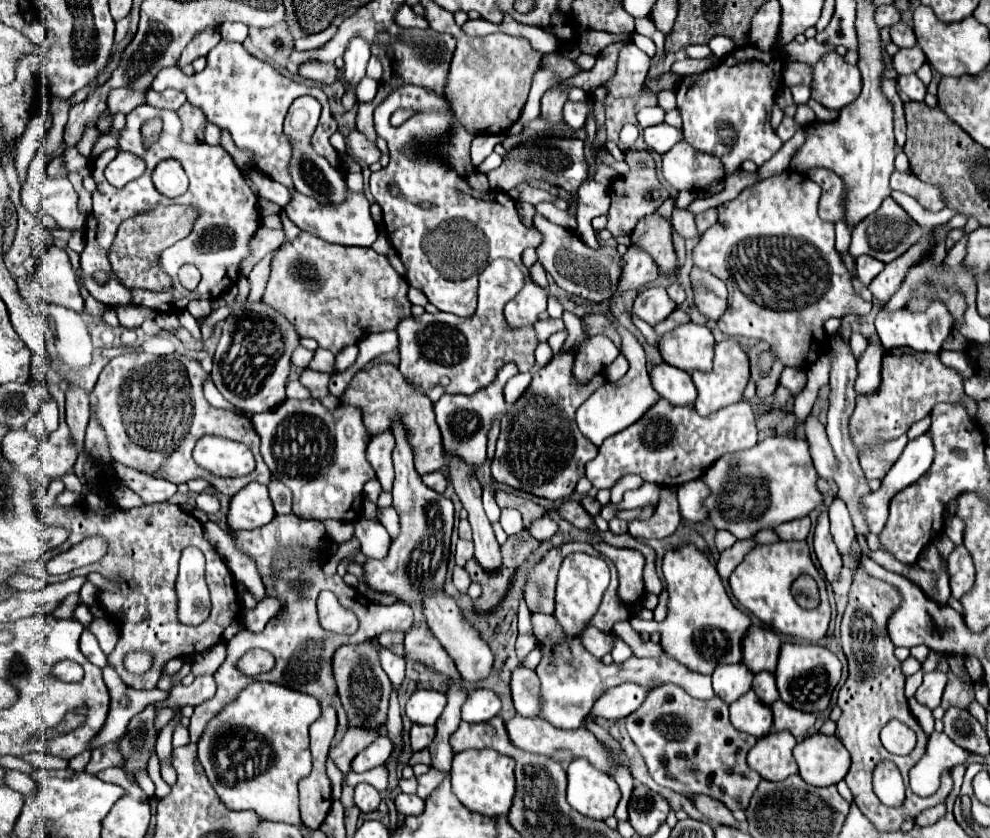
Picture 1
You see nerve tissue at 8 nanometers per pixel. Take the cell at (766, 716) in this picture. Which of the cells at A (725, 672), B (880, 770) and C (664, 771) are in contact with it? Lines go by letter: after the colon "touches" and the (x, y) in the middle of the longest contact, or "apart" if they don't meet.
A: touches (740, 696)
B: apart
C: touches (737, 728)

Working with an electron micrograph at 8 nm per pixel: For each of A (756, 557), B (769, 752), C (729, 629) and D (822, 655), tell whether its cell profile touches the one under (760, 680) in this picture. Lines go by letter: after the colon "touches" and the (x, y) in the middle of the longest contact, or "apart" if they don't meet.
A: apart
B: apart
C: apart
D: touches (775, 686)

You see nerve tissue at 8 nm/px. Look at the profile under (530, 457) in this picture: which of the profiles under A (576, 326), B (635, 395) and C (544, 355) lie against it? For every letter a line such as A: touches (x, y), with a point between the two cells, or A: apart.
A: touches (571, 348)
B: touches (576, 421)
C: touches (546, 363)

